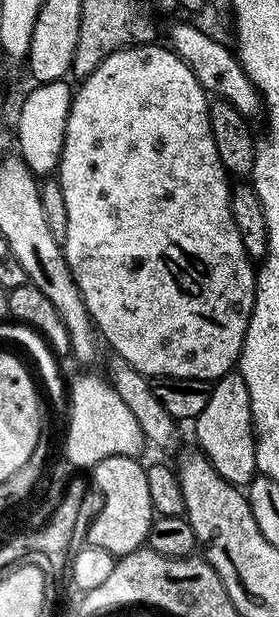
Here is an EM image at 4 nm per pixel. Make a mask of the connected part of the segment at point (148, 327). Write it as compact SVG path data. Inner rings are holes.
M137 44L128 46L125 50L114 52L110 56L106 56L106 60L102 60L102 64L98 64L98 68L94 68L94 72L90 72L90 76L79 83L80 87L78 85L75 87L70 116L66 120L66 136L64 137L64 147L62 148L62 156L58 167L58 177L62 184L62 197L66 199L66 236L62 239L62 249L66 264L70 264L70 272L82 292L82 300L86 300L86 308L90 312L99 337L103 341L105 338L113 346L111 349L115 353L120 354L130 365L138 368L138 372L142 372L145 376L151 376L152 378L197 378L203 382L212 382L224 374L233 373L234 367L239 363L240 353L244 347L246 328L250 324L250 316L256 299L256 270L254 269L253 259L249 258L246 248L242 248L242 236L238 236L238 228L234 228L234 216L230 212L230 200L228 199L230 175L224 169L222 160L218 160L218 148L214 148L214 132L210 132L210 116L208 115L209 95L200 86L194 72L190 72L187 64L167 45L160 45Z

